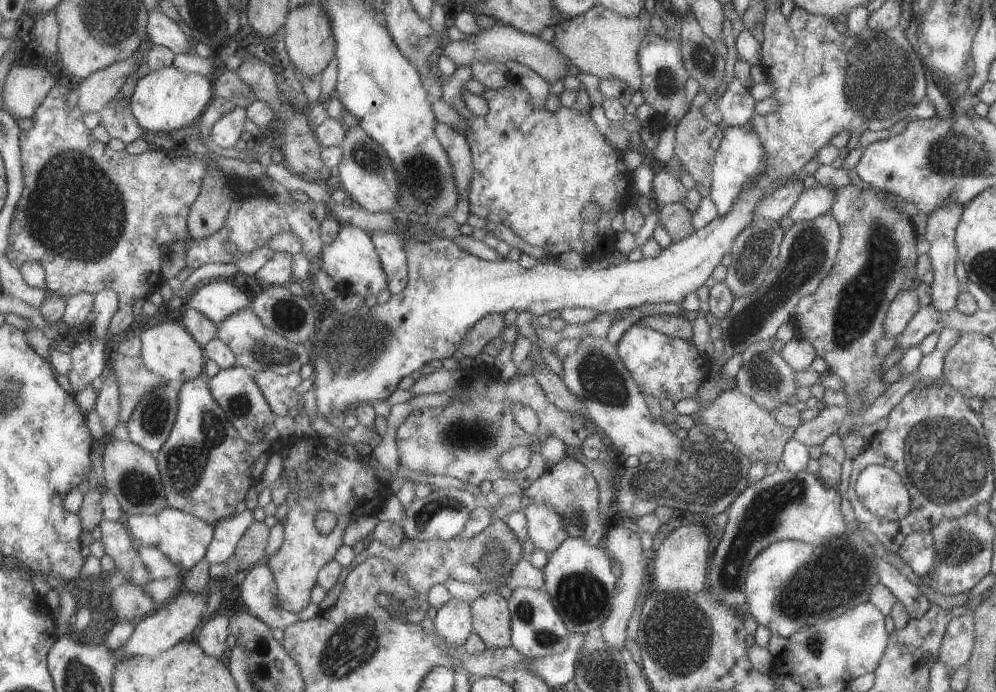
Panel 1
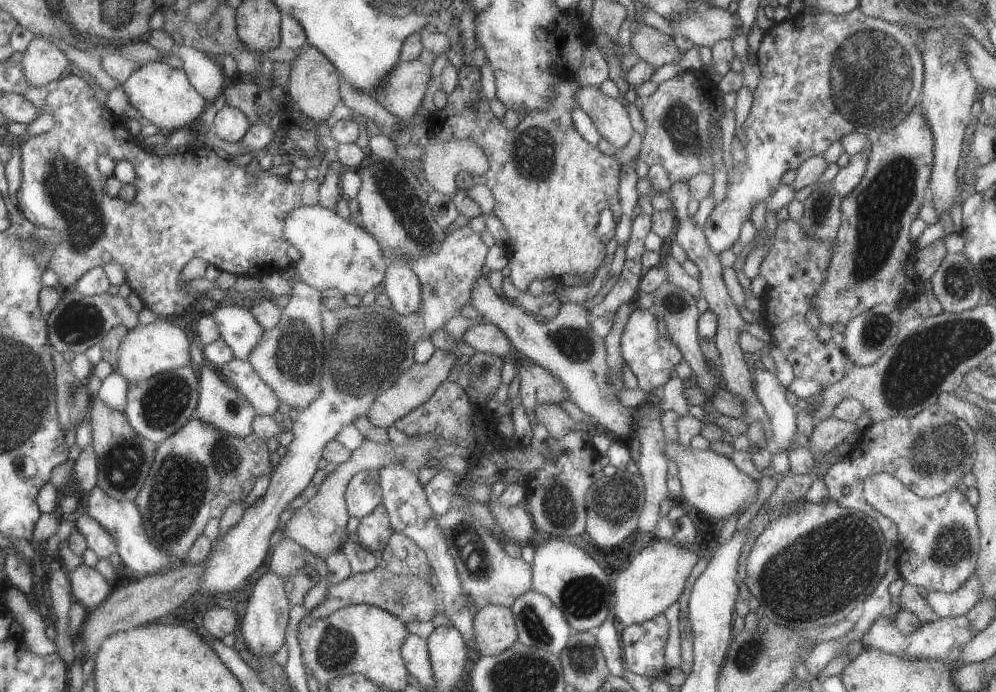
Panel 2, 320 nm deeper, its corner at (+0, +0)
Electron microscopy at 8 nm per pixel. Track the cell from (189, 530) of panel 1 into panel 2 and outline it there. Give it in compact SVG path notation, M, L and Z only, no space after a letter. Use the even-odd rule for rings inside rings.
M95 486L90 493L88 507L85 511L91 518L103 524L103 528L107 528L111 532L111 538L115 538L117 544L116 553L121 558L125 567L137 572L140 575L157 573L159 571L169 569L175 565L171 556L165 554L165 550L161 552L159 548L145 534L145 528L141 524L141 516L137 506L132 501L117 501L106 494L99 486Z

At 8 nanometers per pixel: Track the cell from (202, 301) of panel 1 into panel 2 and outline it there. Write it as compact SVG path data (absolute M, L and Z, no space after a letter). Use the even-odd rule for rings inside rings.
M224 302L209 316L215 320L220 339L229 346L235 359L247 361L255 344L263 334L263 328L256 323L248 310Z

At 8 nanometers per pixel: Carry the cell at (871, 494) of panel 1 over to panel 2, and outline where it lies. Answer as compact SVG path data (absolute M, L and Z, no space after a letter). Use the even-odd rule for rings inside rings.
M885 472L863 478L861 490L867 505L882 517L893 522L898 529L898 538L895 543L898 558L895 566L906 585L914 585L920 591L951 593L967 582L967 578L976 570L980 535L976 524L975 506L971 505L961 492L958 492L956 488L951 488L949 492L943 492L935 498L919 498L895 476Z

